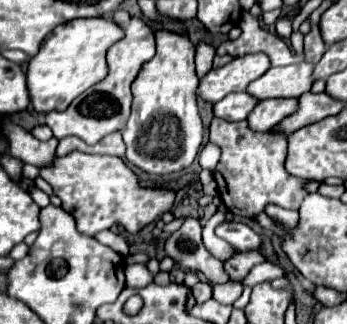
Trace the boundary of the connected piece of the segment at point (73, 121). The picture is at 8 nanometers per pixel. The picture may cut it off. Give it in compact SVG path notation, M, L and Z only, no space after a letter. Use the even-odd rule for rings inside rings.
M130 16L130 22L124 26L124 38L118 40L110 50L106 52L106 62L108 62L108 74L102 82L94 84L90 90L96 90L88 98L88 90L80 94L64 112L48 112L46 114L46 124L52 128L54 136L58 140L66 136L78 136L86 144L94 144L102 140L106 134L118 132L126 126L130 110L132 110L132 92L130 84L134 82L140 66L152 58L154 52L154 40L152 40L152 30L150 26L140 18L140 16Z

